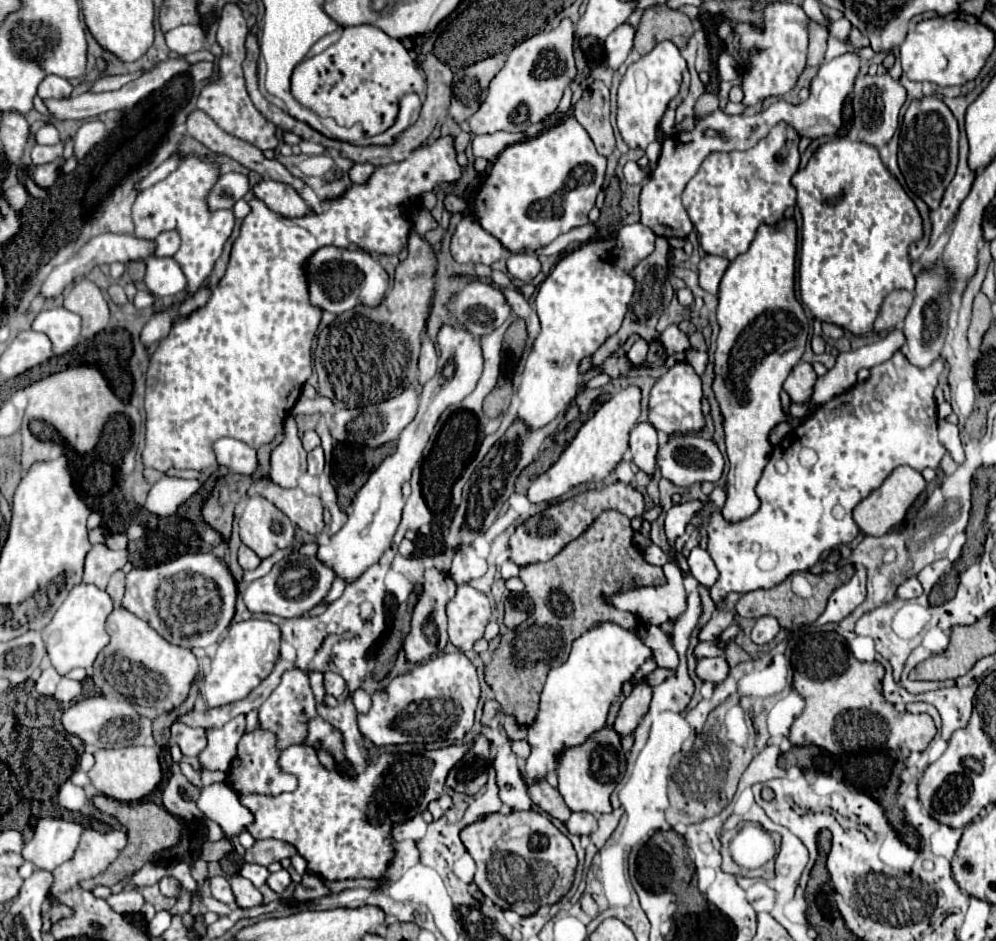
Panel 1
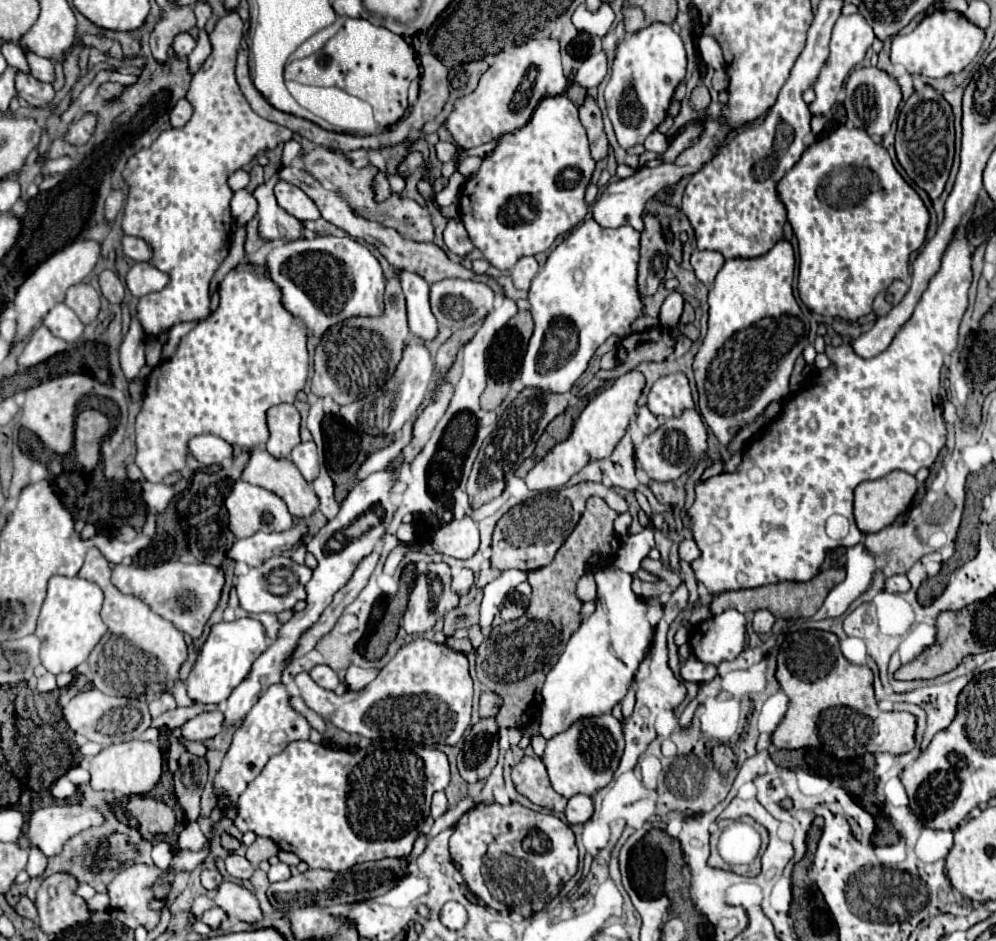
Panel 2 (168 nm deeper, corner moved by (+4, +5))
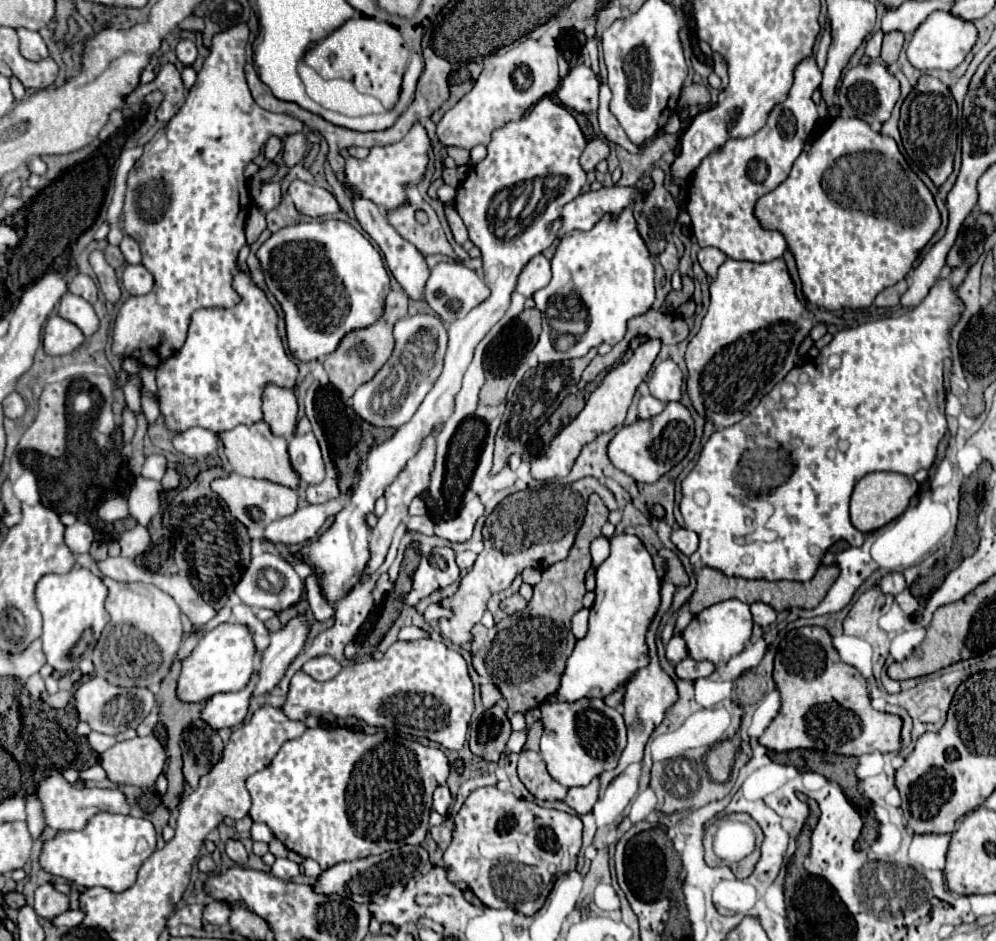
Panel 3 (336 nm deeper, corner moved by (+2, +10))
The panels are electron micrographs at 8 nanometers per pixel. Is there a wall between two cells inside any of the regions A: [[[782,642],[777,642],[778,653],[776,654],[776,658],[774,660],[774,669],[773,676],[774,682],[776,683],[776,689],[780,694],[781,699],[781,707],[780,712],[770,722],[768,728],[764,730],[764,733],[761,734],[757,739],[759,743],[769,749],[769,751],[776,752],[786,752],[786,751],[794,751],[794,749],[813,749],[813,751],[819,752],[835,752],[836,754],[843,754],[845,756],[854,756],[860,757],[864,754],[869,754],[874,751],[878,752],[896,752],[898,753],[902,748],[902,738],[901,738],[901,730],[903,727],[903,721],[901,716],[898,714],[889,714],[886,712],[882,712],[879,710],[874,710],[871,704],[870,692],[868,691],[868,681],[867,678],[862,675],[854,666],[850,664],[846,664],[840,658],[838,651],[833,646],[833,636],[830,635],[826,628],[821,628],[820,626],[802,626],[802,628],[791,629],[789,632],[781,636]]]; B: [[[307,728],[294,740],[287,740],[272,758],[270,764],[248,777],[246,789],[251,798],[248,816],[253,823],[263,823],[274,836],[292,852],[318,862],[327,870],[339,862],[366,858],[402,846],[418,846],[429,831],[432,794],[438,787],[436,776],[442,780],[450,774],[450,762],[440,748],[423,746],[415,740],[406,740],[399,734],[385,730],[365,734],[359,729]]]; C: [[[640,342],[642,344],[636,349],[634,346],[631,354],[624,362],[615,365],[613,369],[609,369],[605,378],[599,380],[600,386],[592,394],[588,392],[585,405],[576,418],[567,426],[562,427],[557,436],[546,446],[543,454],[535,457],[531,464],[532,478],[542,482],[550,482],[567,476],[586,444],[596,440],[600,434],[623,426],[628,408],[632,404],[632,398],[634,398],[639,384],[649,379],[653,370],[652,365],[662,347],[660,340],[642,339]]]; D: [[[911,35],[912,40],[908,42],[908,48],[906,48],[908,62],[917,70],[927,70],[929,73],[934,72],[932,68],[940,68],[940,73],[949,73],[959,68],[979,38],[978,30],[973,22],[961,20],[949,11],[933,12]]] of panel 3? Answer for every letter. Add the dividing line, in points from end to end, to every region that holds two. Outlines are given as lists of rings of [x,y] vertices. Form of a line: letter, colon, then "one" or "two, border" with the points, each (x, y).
A: one
B: one
C: one
D: one

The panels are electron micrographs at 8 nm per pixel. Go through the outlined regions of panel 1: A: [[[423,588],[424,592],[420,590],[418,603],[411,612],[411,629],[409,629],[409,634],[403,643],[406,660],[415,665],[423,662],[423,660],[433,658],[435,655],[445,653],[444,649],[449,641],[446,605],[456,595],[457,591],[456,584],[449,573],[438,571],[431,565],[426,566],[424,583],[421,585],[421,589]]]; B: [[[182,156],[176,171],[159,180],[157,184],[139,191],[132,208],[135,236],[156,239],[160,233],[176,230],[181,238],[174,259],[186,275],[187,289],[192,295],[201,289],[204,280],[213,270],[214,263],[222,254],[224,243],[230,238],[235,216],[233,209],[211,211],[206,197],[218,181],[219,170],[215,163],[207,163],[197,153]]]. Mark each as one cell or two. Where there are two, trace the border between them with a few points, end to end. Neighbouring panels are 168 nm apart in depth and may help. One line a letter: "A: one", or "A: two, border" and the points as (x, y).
A: one
B: one

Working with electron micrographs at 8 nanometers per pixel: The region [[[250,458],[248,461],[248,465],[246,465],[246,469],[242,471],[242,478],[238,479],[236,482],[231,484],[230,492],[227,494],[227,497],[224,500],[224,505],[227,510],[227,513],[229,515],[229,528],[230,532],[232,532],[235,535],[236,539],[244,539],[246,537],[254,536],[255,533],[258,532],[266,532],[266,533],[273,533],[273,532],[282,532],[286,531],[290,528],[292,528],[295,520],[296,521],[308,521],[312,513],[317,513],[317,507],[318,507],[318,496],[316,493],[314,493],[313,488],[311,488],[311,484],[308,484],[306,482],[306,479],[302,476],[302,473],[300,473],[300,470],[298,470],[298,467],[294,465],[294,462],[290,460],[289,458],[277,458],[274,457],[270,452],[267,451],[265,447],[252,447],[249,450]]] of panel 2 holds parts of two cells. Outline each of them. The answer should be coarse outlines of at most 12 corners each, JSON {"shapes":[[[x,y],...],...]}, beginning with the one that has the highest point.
{"shapes":[[[250,448],[244,481],[276,493],[296,521],[318,496],[292,460]],[[242,478],[224,500],[236,539],[295,520],[276,493]]]}

